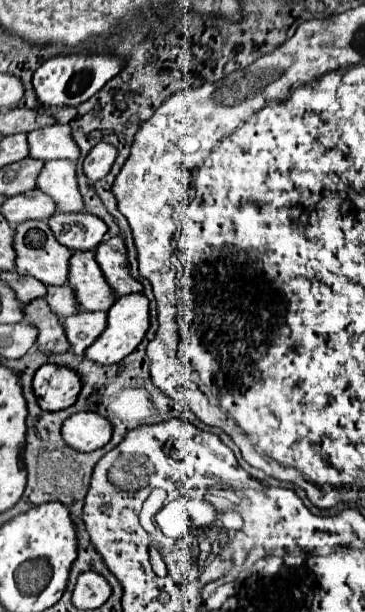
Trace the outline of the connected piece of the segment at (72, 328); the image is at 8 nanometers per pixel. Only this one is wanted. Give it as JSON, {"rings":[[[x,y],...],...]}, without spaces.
{"rings":[[[79,311],[65,319],[65,333],[71,343],[71,349],[77,355],[83,355],[85,349],[105,331],[107,313],[103,311]]]}

